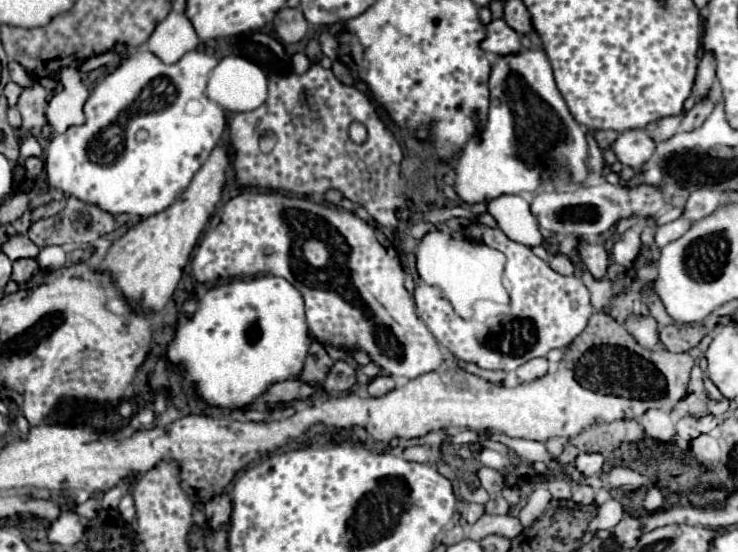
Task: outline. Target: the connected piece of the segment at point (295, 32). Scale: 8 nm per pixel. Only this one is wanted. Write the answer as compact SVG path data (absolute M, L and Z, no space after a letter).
M282 8L274 20L276 34L286 44L298 44L308 34L308 22L304 20L300 8Z

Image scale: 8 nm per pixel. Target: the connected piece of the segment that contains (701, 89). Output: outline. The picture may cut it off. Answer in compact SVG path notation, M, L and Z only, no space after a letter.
M704 52L700 66L698 66L698 76L696 76L696 88L692 92L692 96L686 102L686 108L690 108L698 98L706 96L712 88L712 84L716 82L716 58L712 52Z

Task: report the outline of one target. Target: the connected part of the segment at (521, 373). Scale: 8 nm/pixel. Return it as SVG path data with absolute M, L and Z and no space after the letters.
M532 358L516 370L516 376L518 376L518 382L528 382L528 380L536 380L536 378L544 376L546 372L548 372L548 360Z

